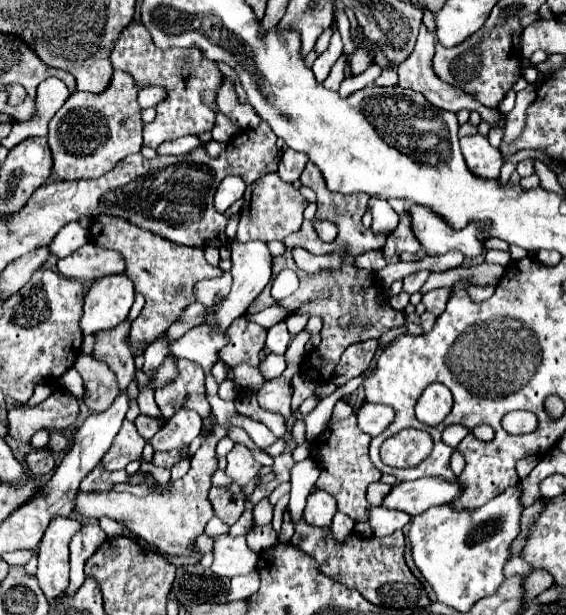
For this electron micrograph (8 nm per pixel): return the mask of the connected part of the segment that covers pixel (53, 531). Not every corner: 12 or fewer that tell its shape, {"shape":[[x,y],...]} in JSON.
{"shape":[[52,517],[36,577],[48,599],[68,587],[70,539],[84,525]]}

